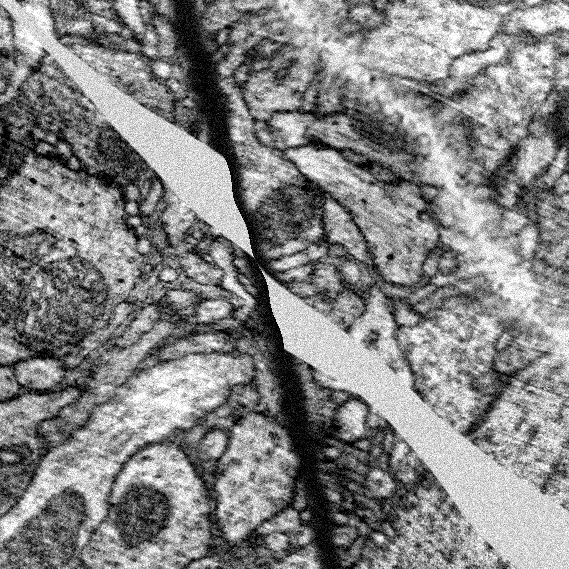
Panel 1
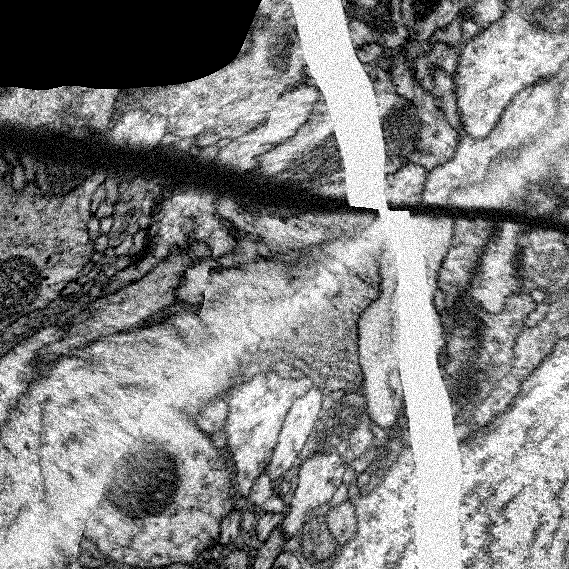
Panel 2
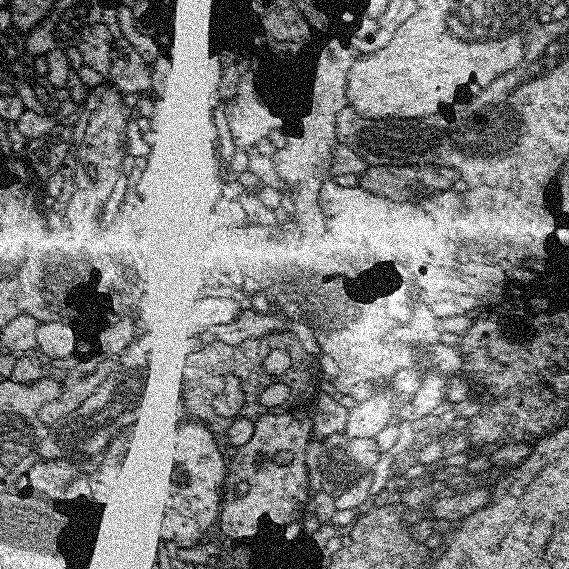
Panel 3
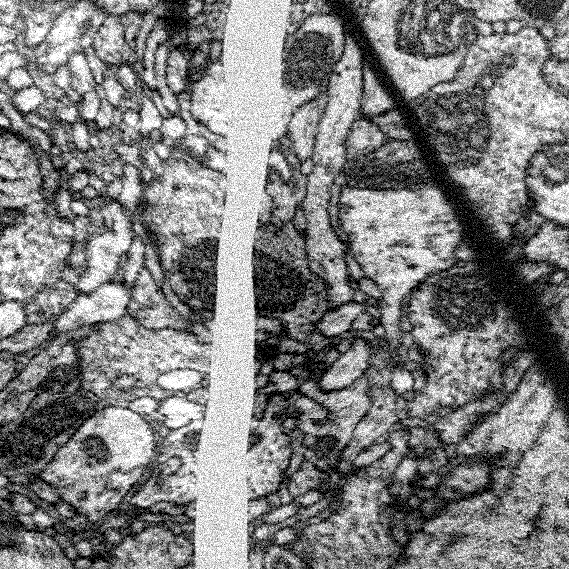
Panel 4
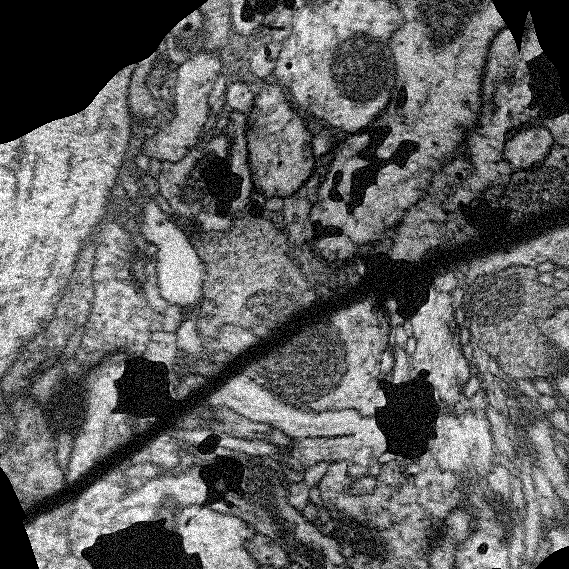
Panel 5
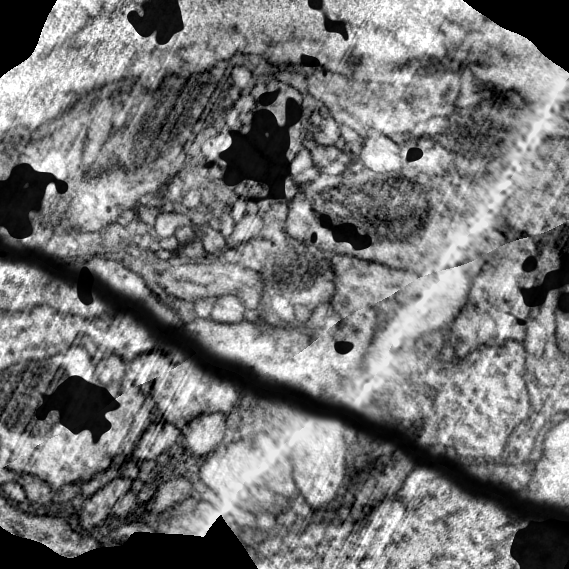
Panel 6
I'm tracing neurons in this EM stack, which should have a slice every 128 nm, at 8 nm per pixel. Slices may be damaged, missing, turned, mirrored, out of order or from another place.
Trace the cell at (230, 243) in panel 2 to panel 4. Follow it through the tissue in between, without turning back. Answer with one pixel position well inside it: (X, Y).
(92, 309)

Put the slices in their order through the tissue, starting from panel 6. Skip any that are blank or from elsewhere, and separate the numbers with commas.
6, 2, 5, 1, 3, 4

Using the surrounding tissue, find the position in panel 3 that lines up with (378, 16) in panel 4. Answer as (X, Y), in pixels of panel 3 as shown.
(412, 19)

